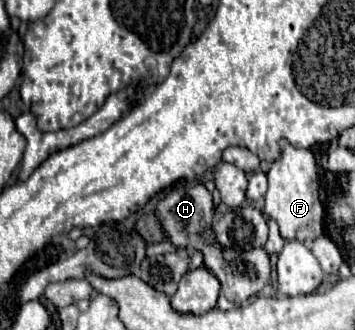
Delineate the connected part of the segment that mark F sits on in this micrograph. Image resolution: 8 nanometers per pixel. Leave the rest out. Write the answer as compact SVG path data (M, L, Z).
M286 139L278 141L280 157L272 161L266 177L268 177L268 191L266 191L266 213L268 217L276 219L280 227L280 235L288 239L300 239L302 243L310 243L324 233L322 217L324 207L320 203L319 168L310 149L296 149Z

